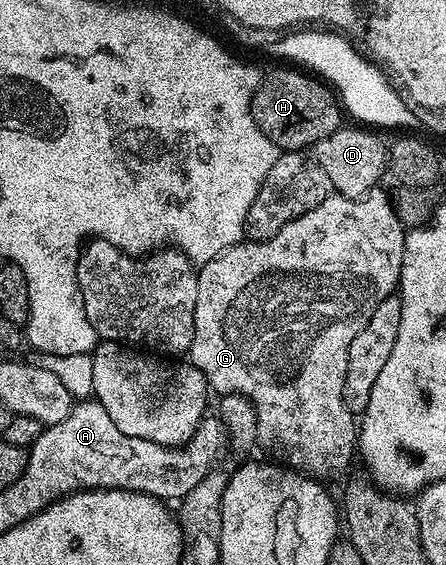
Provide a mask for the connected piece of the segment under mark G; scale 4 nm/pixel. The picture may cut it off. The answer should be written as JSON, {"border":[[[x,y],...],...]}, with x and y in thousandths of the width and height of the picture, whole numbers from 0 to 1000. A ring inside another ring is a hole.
{"border":[[[832,338],[812,349],[760,349],[744,345],[717,359],[717,366],[700,366],[682,381],[655,388],[610,423],[599,427],[563,427],[545,423],[516,435],[489,455],[475,457],[462,469],[444,476],[444,520],[439,522],[439,558],[435,559],[435,598],[422,627],[424,644],[437,646],[462,667],[464,683],[482,688],[482,697],[536,696],[547,699],[574,720],[574,763],[578,765],[576,793],[608,802],[617,818],[664,837],[684,837],[709,851],[742,855],[756,844],[774,846],[785,819],[798,812],[798,738],[771,713],[771,664],[780,664],[780,621],[789,614],[789,600],[825,579],[825,565],[834,565],[834,550],[861,536],[865,526],[886,524],[897,473],[906,458],[913,407],[890,384],[881,354],[872,347]]]}

